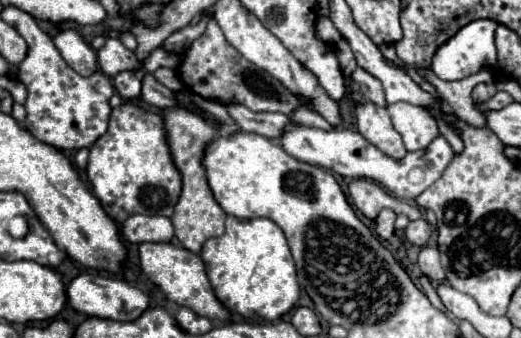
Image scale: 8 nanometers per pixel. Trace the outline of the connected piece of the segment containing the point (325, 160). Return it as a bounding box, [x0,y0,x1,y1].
[281,123,453,201]

